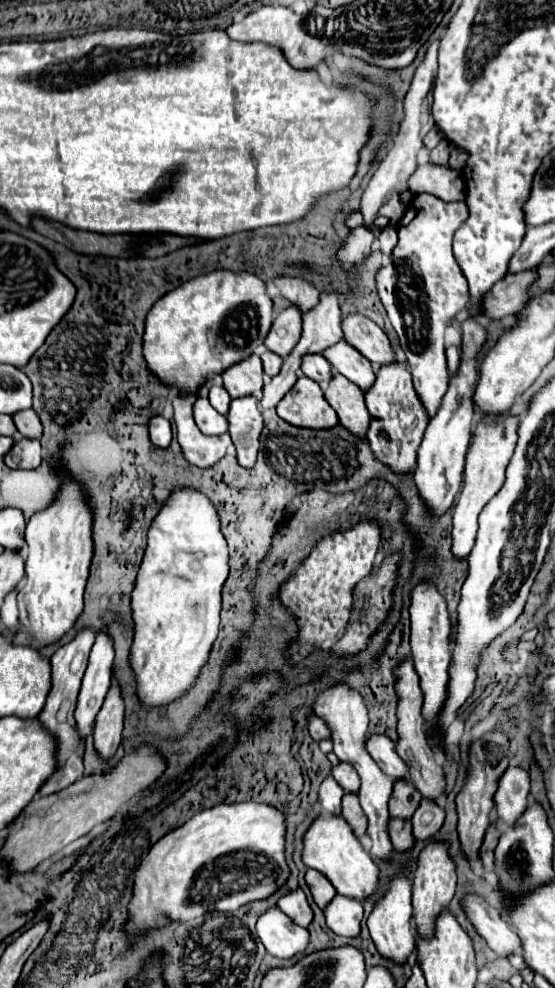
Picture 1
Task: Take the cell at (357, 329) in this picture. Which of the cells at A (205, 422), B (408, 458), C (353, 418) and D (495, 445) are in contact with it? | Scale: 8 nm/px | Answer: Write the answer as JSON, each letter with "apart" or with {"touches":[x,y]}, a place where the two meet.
{"A":"apart","B":{"touches":[386,365]},"C":"apart","D":"apart"}

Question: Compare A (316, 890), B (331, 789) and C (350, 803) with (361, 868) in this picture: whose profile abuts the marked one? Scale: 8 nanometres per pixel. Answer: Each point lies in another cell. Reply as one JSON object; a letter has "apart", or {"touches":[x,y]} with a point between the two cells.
{"A":{"touches":[325,876]},"B":{"touches":[331,813]},"C":{"touches":[349,825]}}

